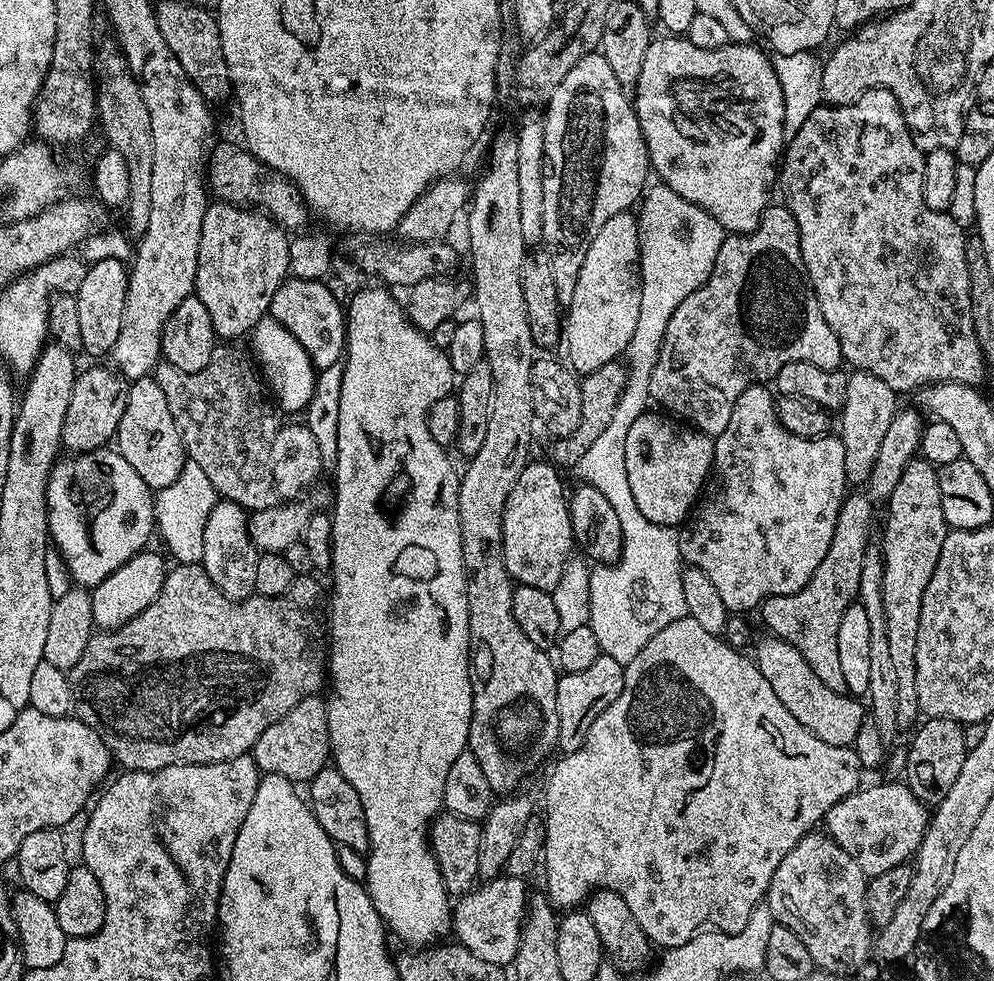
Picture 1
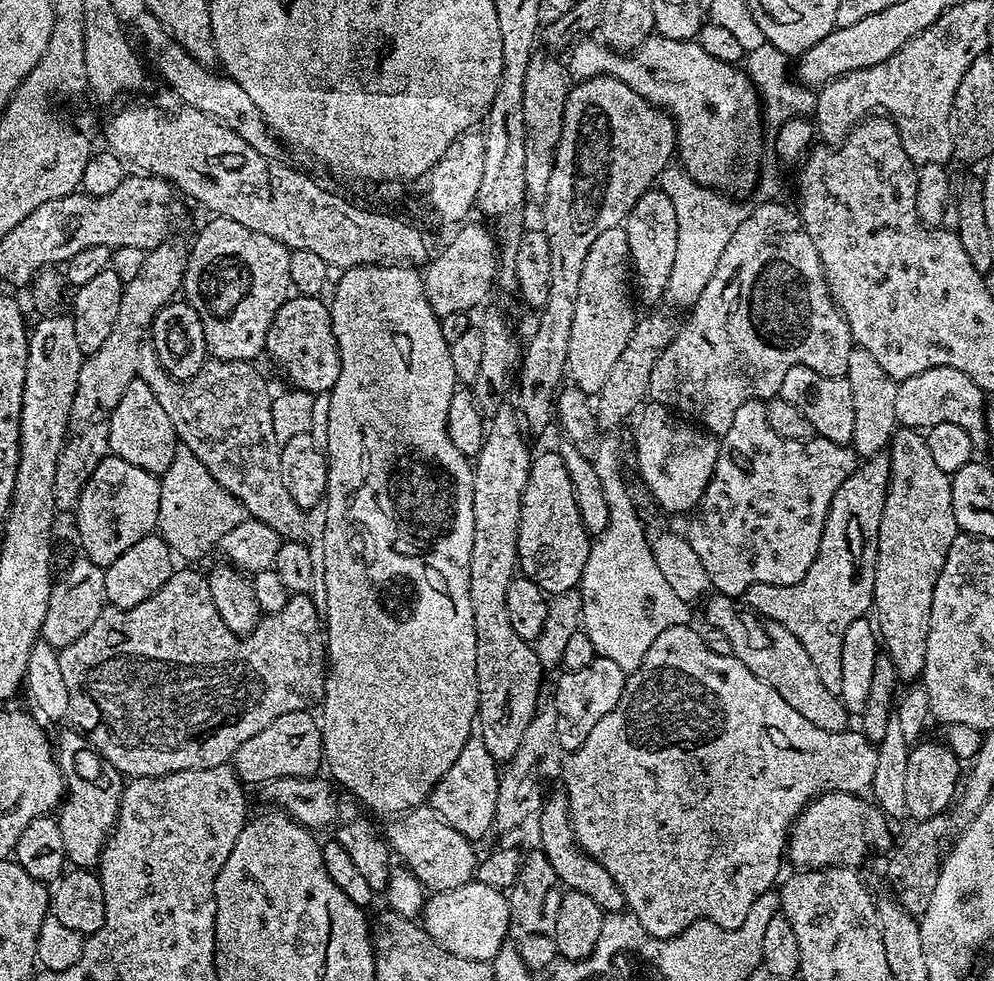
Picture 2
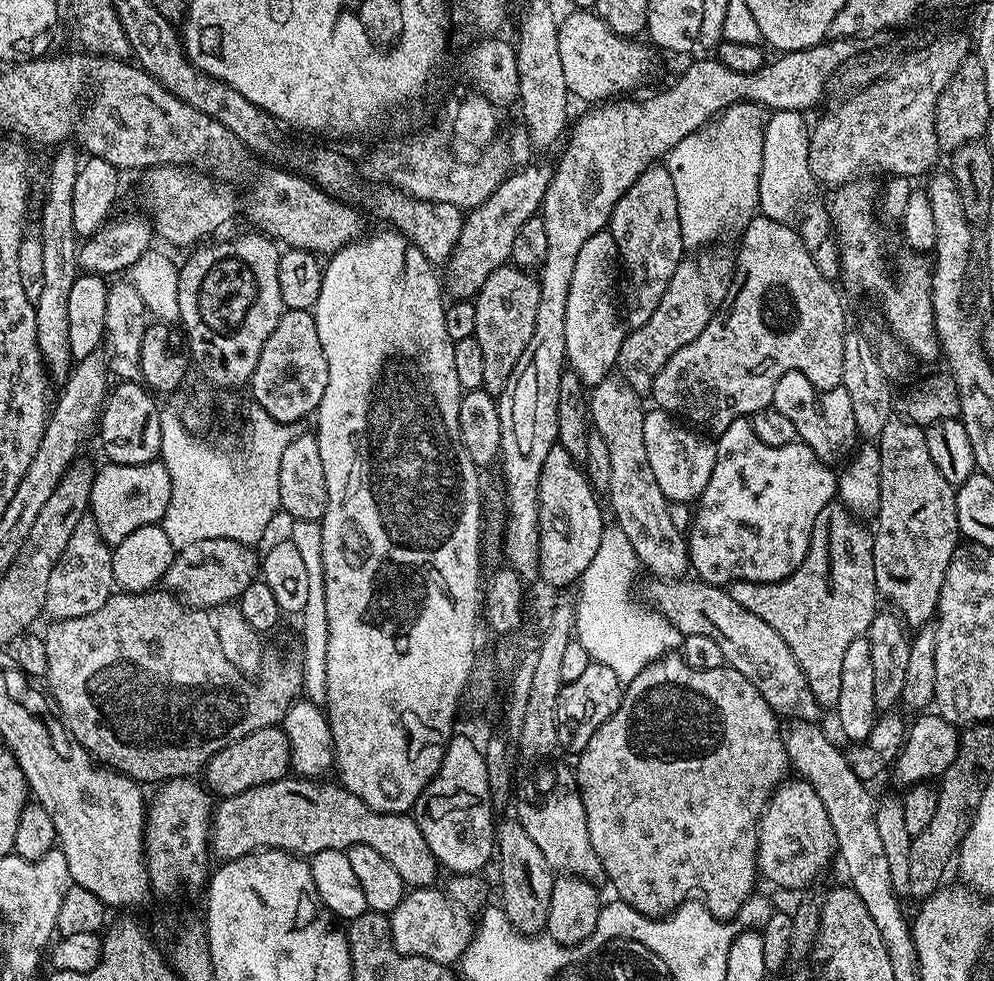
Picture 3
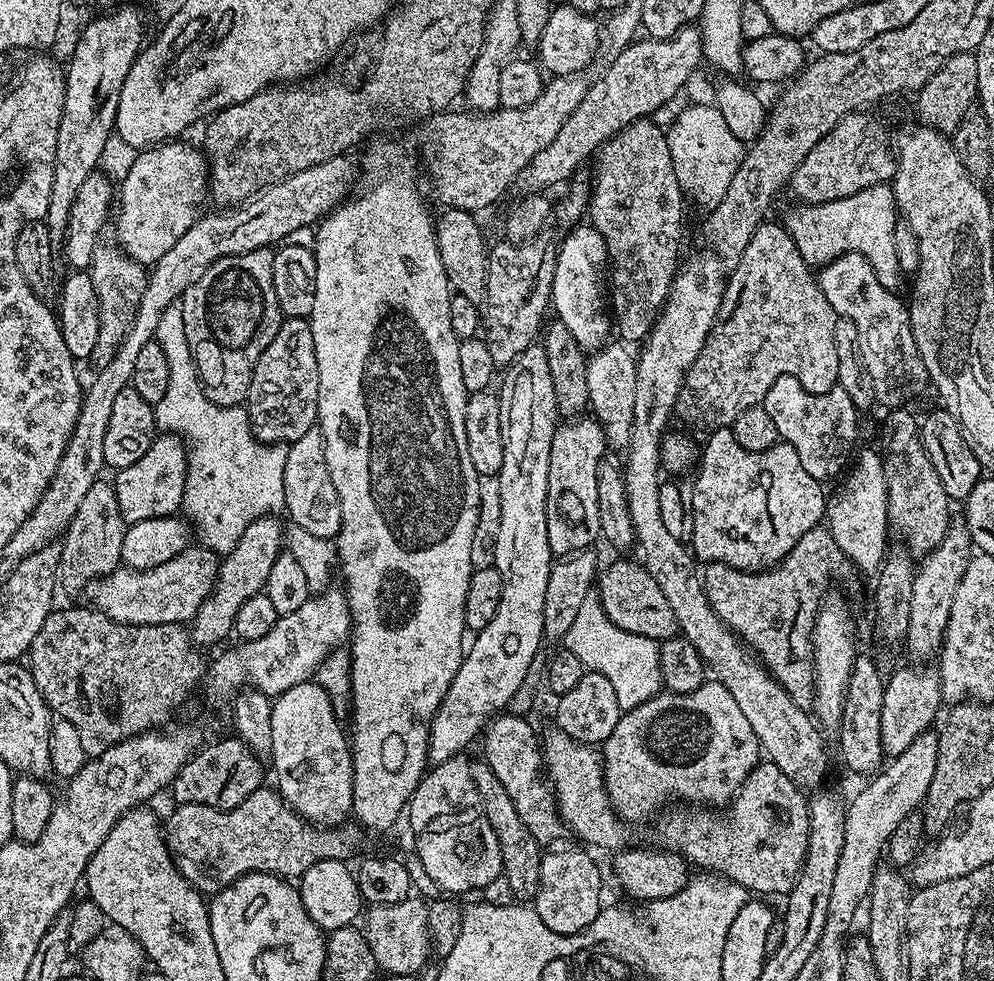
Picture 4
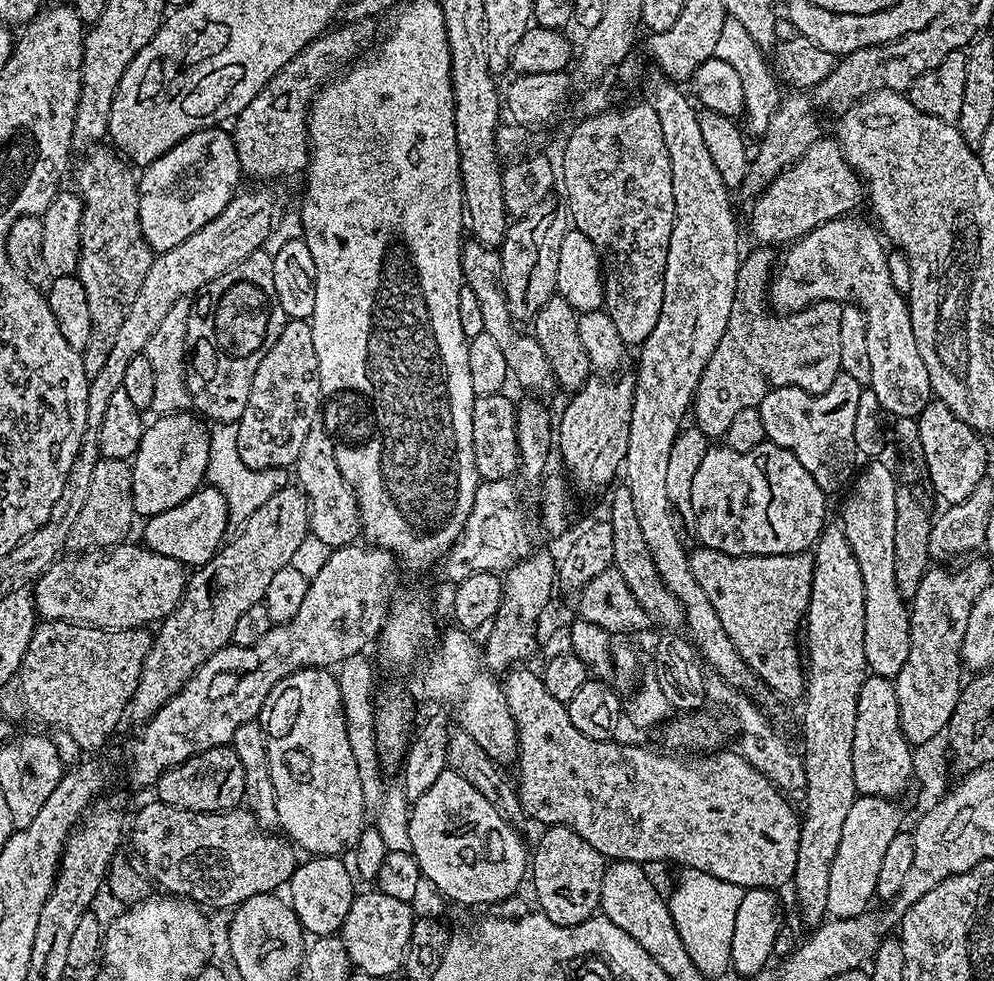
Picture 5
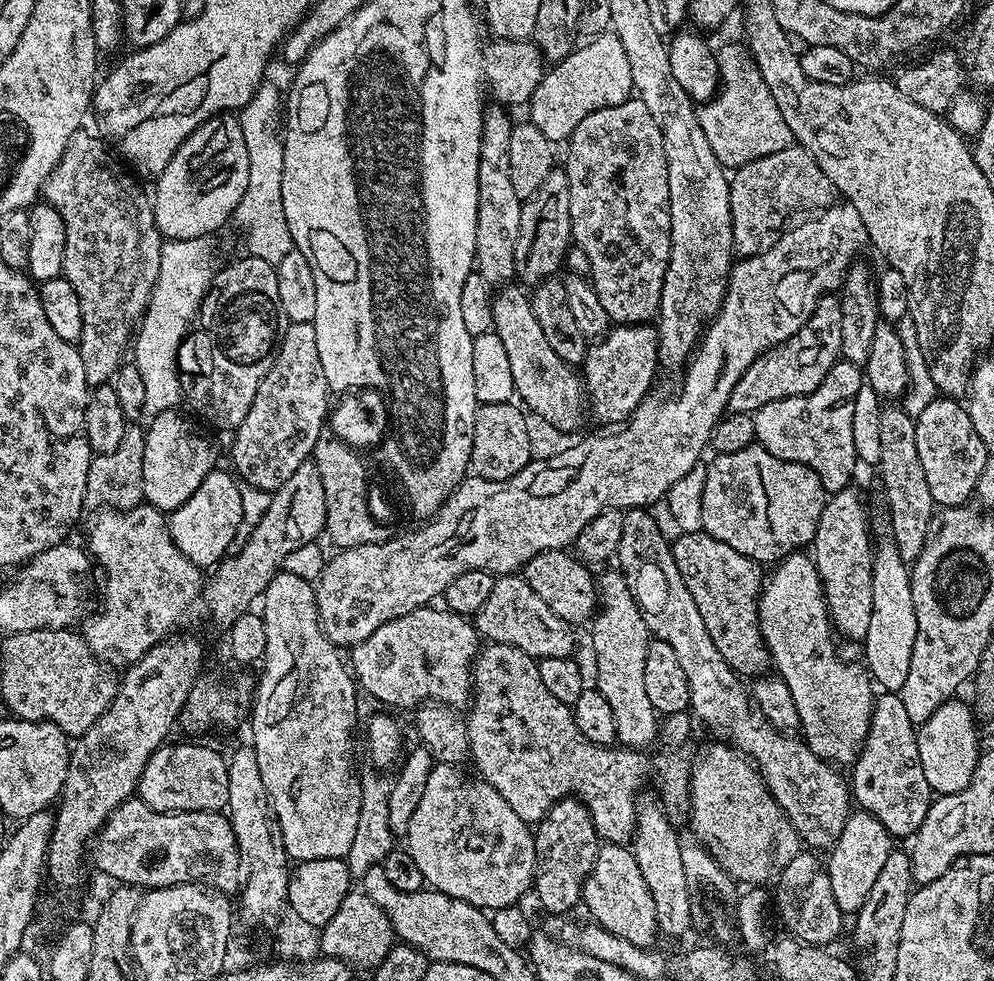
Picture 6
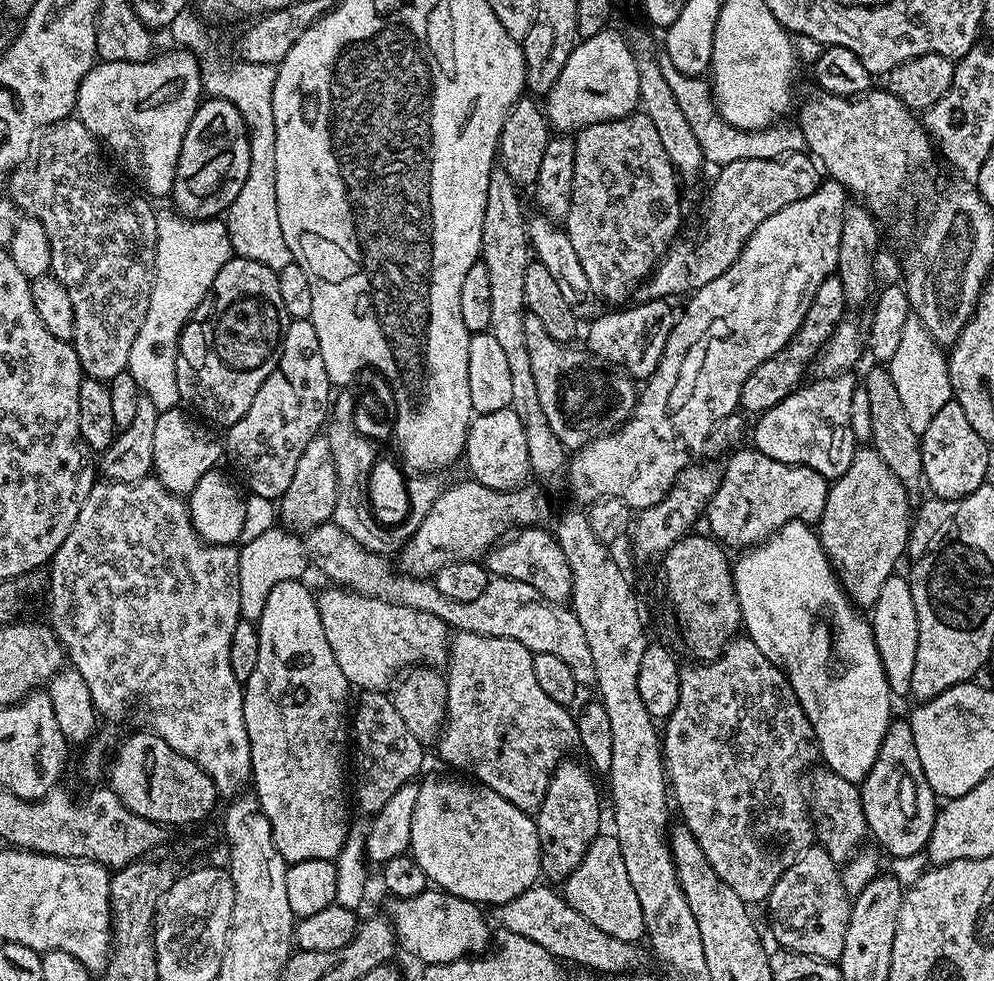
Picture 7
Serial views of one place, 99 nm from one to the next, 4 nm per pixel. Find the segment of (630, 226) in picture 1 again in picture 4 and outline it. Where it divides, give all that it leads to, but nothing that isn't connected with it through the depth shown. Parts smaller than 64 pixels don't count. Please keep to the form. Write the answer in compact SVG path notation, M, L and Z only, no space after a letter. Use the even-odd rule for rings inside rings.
M582 222L571 229L572 237L556 250L554 286L550 301L555 319L569 327L578 346L588 354L609 343L610 308L606 303L606 269L609 267L608 251L602 234L591 223Z

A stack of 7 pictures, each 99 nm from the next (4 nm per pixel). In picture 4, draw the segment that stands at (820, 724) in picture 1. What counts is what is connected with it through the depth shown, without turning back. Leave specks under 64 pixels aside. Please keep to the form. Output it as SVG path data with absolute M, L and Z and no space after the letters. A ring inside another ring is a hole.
M616 560L605 572L603 569L598 578L598 599L610 622L630 634L645 636L657 642L677 635L678 625L674 610L666 594L658 588L658 582L644 569L643 563Z

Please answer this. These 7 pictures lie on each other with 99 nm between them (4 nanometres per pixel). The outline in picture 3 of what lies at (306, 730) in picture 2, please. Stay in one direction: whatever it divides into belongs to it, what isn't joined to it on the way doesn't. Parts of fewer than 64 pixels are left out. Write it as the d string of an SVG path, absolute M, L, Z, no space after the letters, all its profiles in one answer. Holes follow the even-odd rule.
M273 726L254 730L254 734L246 734L246 738L218 750L218 754L214 754L214 758L210 758L208 765L204 767L202 780L208 791L217 797L237 796L254 786L285 779L289 775L291 766L290 742L283 727Z

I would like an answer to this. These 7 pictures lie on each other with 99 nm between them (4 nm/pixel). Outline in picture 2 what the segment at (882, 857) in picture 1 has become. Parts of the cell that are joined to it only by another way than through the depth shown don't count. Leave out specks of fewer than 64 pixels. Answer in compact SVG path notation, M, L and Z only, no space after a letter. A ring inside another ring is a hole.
M824 792L817 796L815 800L809 802L788 833L786 845L787 863L793 864L793 869L807 870L809 868L838 868L841 866L860 866L864 860L864 855L871 848L889 847L888 844L888 824L889 817L885 816L875 803L861 798L854 792Z

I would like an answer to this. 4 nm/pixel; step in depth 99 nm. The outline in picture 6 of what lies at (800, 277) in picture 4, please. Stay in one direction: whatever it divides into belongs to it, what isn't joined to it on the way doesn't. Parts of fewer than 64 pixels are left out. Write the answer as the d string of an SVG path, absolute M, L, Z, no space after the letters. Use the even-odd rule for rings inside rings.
M829 294L816 304L812 317L791 336L785 344L769 348L748 367L746 374L738 378L738 386L728 399L728 412L750 412L755 414L766 402L778 402L791 396L805 396L826 378L830 366L841 359L842 306L835 295Z

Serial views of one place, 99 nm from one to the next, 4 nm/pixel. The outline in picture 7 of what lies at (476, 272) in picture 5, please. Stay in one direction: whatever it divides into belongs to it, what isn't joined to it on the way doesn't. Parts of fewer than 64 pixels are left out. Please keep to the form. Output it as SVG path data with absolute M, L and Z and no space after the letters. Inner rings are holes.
M530 314L524 317L526 332L526 351L530 353L530 367L534 372L534 383L538 386L538 399L542 402L542 414L546 414L546 422L550 422L550 430L558 434L565 449L575 450L594 442L607 432L621 428L632 416L638 399L638 388L631 376L620 370L608 370L603 376L595 359L583 347L576 348L572 344L563 344L550 334L546 334L546 326L542 326L542 318L534 318Z

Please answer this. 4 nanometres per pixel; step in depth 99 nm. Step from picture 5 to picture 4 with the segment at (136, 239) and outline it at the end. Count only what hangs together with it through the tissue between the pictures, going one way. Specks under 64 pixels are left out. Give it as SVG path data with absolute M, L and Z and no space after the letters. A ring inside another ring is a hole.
M97 247L90 265L94 294L98 294L98 339L90 361L91 367L96 370L106 366L106 362L110 362L110 358L123 342L124 335L128 332L128 325L134 322L134 314L138 314L142 294L148 285L148 272L145 265L127 256L119 247L104 247Z

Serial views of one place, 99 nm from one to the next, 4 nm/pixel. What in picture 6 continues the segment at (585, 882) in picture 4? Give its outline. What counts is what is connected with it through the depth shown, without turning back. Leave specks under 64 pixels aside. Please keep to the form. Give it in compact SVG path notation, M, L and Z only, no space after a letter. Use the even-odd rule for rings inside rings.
M575 798L557 800L556 805L535 825L536 875L534 896L548 912L568 912L581 903L584 883L594 870L602 841L596 835L596 827L586 806Z

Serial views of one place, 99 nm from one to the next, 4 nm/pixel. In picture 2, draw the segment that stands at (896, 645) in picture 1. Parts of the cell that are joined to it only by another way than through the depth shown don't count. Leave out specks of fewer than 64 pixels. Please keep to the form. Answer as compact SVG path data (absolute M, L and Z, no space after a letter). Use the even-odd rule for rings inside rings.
M901 427L889 440L887 453L891 460L891 476L886 506L882 510L882 522L878 526L878 550L872 595L872 608L874 613L876 612L874 627L882 641L883 651L894 664L897 681L912 686L924 675L930 602L934 602L934 586L938 582L938 574L942 574L946 554L958 535L958 529L952 506L951 477L935 465L927 439L915 429Z

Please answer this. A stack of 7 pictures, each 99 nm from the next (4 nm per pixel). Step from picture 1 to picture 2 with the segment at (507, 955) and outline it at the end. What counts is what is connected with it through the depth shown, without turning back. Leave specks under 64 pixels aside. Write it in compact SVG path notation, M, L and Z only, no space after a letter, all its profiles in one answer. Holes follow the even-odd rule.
M473 879L458 890L433 892L424 901L422 927L433 944L458 958L493 961L508 940L510 910L507 895Z

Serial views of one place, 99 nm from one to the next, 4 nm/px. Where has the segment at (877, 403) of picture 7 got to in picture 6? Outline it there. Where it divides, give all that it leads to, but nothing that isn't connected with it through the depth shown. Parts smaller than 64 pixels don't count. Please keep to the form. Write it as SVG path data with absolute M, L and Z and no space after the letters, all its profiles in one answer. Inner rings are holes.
M888 402L880 410L880 449L882 458L878 465L880 480L884 483L884 500L888 503L888 520L892 523L890 539L896 544L898 554L907 562L915 562L926 546L926 530L938 506L930 494L922 461L918 458L916 421L896 402Z

